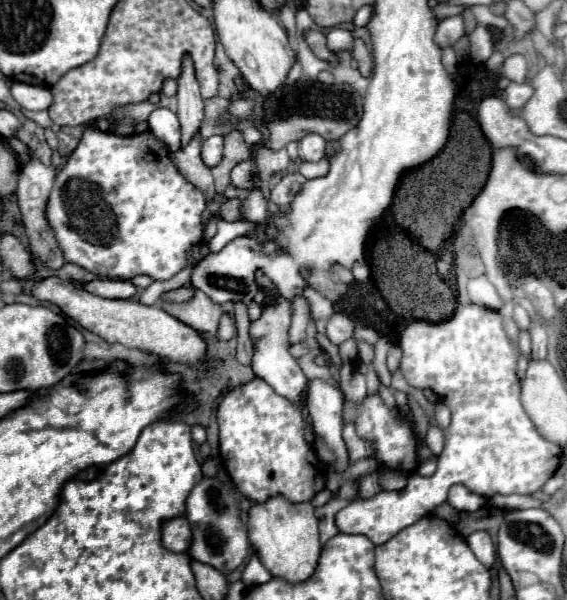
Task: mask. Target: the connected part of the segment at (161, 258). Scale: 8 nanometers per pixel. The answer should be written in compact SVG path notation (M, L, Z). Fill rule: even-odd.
M87 124L87 128L85 128L85 132L83 132L83 136L81 136L81 140L77 144L77 148L71 152L71 156L67 158L67 164L61 168L61 172L55 178L55 184L53 184L49 202L47 202L47 220L49 220L51 228L55 230L55 238L57 238L59 246L61 246L61 250L63 250L67 262L79 264L85 270L89 270L89 272L93 272L93 274L97 274L101 278L133 280L139 274L149 274L153 280L167 280L167 278L175 276L177 272L181 272L187 266L187 258L189 258L191 246L203 244L205 238L203 238L203 222L201 220L203 220L205 208L207 208L205 194L197 186L193 186L179 172L179 168L171 160L169 148L161 140L157 140L151 130L145 130L145 132L139 132L139 134L131 134L131 136L119 136L119 134L113 134L113 132L101 132L93 124Z

